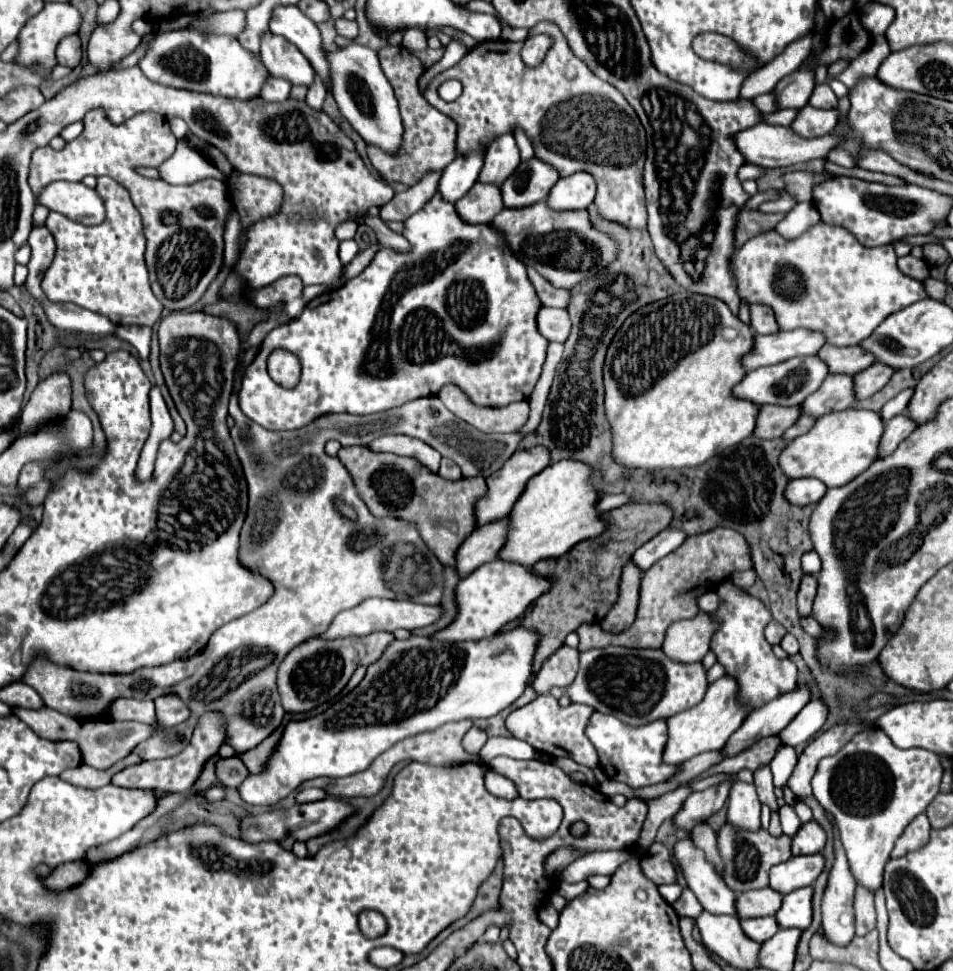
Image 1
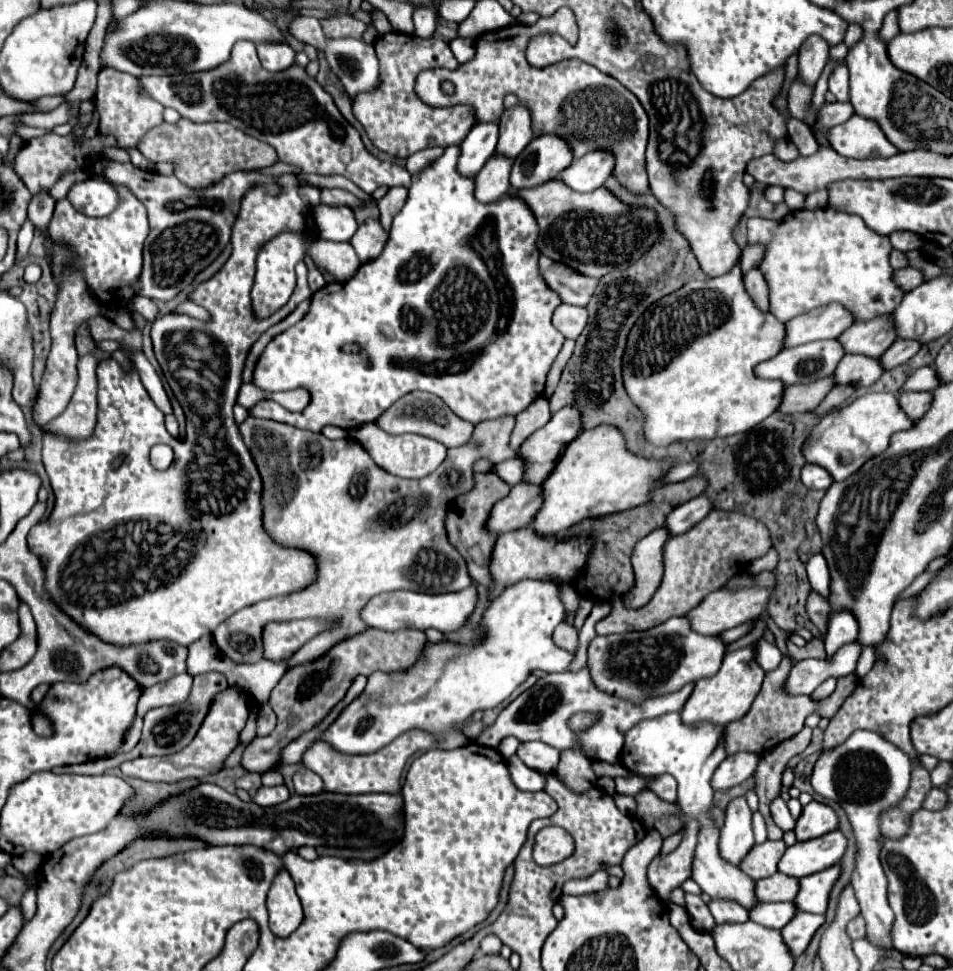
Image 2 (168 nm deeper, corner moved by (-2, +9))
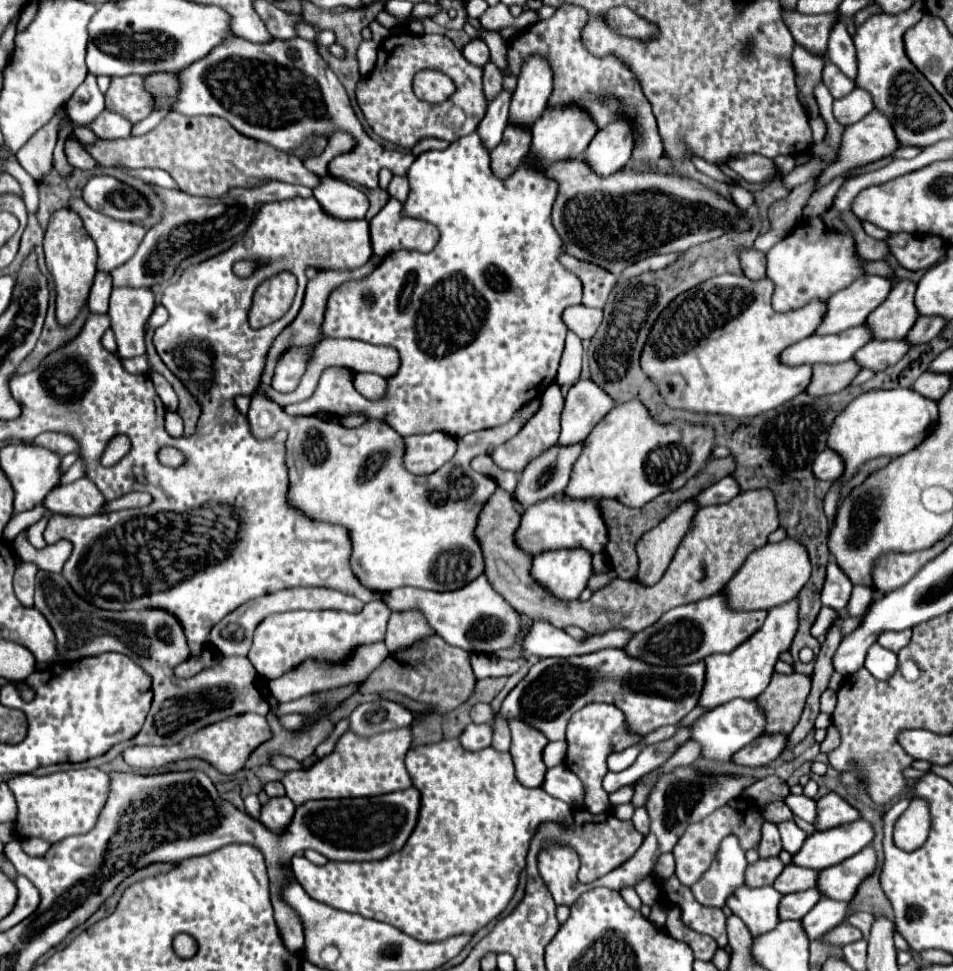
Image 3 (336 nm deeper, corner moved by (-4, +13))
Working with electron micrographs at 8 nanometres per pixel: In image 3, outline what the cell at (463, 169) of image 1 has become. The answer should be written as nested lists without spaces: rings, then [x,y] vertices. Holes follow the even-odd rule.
[[[503,90],[493,102],[489,102],[487,114],[477,126],[477,134],[487,150],[493,150],[501,142],[509,116],[509,102],[511,102],[511,94]]]

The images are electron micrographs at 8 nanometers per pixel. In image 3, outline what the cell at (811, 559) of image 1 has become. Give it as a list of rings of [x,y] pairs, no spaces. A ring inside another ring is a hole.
[[[831,558],[829,564],[827,564],[827,576],[825,576],[825,584],[823,584],[823,590],[821,590],[823,606],[833,608],[835,612],[843,612],[849,604],[851,588],[853,586],[851,586],[849,578],[841,572],[841,568]]]

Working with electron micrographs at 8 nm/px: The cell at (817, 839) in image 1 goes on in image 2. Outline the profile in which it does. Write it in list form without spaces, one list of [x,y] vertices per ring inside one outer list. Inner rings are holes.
[[[811,802],[803,808],[799,820],[797,820],[797,840],[811,840],[811,838],[819,838],[827,832],[833,832],[839,826],[839,816],[837,812],[821,802]]]

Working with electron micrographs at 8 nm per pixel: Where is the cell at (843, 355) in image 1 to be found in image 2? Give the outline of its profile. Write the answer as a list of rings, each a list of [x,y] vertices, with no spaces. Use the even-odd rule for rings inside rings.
[[[883,314],[879,318],[855,322],[839,336],[839,342],[849,354],[867,354],[879,358],[895,342],[895,338],[897,334],[893,326],[893,316]]]

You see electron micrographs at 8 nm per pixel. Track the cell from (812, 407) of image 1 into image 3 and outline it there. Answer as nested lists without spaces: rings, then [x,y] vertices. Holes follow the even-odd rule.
[[[871,340],[863,348],[859,348],[853,356],[853,360],[861,368],[869,368],[873,372],[881,372],[893,364],[897,364],[905,354],[909,346],[905,340]]]

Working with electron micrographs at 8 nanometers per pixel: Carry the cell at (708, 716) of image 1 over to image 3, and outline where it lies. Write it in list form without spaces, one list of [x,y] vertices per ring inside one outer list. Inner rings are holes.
[[[791,600],[787,604],[775,606],[769,610],[765,624],[743,644],[739,644],[729,654],[713,654],[705,658],[705,684],[699,696],[699,704],[705,710],[721,706],[733,698],[755,700],[769,684],[771,674],[775,670],[775,662],[783,650],[789,648],[793,636],[797,632],[797,602]]]

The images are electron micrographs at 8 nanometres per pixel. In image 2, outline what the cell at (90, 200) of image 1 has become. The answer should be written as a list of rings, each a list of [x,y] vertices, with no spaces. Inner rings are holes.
[[[87,178],[77,182],[69,190],[67,200],[85,216],[107,216],[119,206],[119,194],[103,178]]]

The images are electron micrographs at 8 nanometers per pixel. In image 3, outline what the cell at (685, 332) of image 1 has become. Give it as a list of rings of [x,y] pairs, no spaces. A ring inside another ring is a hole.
[[[723,274],[723,276],[715,276],[715,278],[709,278],[705,282],[701,282],[701,286],[695,286],[693,290],[687,290],[685,294],[679,294],[657,318],[657,322],[653,324],[651,332],[649,332],[649,338],[643,346],[643,352],[641,352],[641,370],[645,370],[647,378],[651,378],[651,382],[657,386],[663,402],[673,408],[673,410],[689,410],[689,412],[695,412],[695,414],[725,414],[725,416],[731,416],[731,418],[753,418],[757,414],[765,414],[789,400],[793,400],[797,394],[801,394],[809,380],[811,380],[811,366],[801,366],[801,368],[787,368],[779,362],[779,352],[785,350],[787,346],[811,336],[817,328],[817,324],[821,322],[821,316],[825,314],[825,302],[809,302],[807,306],[799,308],[799,310],[791,310],[791,312],[785,312],[785,314],[779,314],[771,308],[771,294],[773,294],[773,282],[769,278],[763,278],[763,280],[749,280],[745,278],[743,274]]]

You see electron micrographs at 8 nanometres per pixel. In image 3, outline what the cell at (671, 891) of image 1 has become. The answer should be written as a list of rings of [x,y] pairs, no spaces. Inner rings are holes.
[[[729,834],[721,844],[723,846],[719,846],[713,858],[713,866],[691,886],[693,896],[703,906],[723,908],[725,900],[745,880],[747,858],[745,850],[741,850],[739,838]]]

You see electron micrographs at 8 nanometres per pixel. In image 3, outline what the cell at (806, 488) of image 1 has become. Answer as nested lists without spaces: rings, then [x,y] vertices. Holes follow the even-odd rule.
[[[825,448],[813,462],[813,476],[817,476],[819,480],[835,482],[841,474],[843,474],[843,462],[841,462],[839,454]]]

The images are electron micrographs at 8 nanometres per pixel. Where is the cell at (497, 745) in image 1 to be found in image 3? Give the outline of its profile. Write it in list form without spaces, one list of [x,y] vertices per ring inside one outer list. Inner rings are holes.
[[[549,742],[543,750],[543,762],[547,768],[553,768],[557,764],[561,764],[565,760],[565,750],[567,744],[565,742]]]

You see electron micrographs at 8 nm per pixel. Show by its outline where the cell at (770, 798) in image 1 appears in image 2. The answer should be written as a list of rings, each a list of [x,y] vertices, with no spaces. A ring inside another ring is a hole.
[[[775,798],[775,802],[771,804],[771,816],[773,816],[775,824],[777,824],[783,832],[795,830],[795,820],[791,818],[789,808],[787,808],[787,804],[783,802],[783,798]]]

